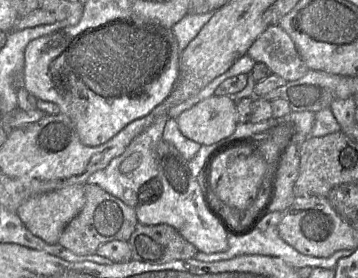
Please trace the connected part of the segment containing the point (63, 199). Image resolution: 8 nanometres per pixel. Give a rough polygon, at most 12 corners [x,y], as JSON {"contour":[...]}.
{"contour":[[84,185],[27,199],[16,214],[57,244],[84,204]]}

